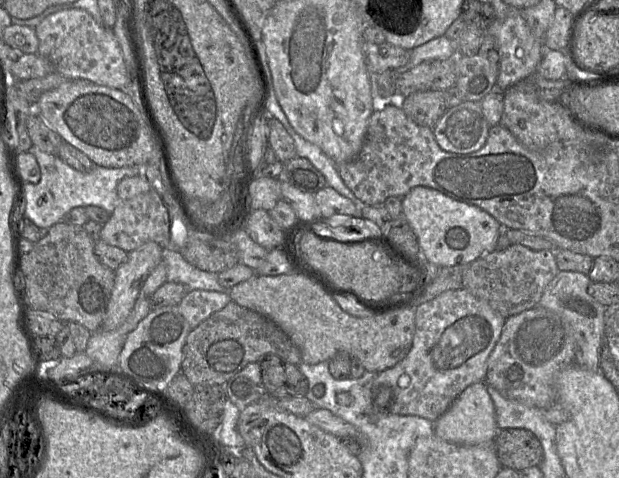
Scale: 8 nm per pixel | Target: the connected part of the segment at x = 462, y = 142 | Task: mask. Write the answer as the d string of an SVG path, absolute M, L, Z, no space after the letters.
M464 100L445 111L433 127L433 133L444 151L470 154L484 145L490 127L480 102Z

